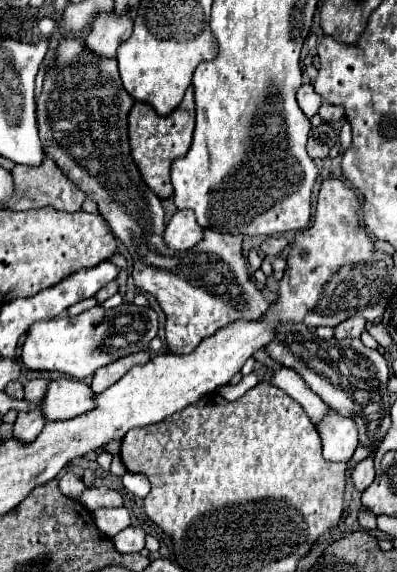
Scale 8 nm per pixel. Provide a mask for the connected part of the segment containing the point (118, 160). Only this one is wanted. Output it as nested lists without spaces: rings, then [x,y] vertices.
[[[67,37],[67,41],[61,41],[57,47],[55,67],[45,75],[43,93],[37,101],[39,137],[45,153],[59,165],[65,177],[69,177],[79,189],[83,189],[99,205],[99,213],[109,223],[115,237],[131,253],[133,259],[131,275],[135,285],[151,293],[167,315],[165,331],[167,331],[169,353],[183,355],[183,353],[191,353],[207,335],[213,335],[219,327],[225,327],[237,319],[247,319],[247,321],[259,319],[267,311],[269,299],[265,299],[249,279],[247,259],[243,257],[243,249],[241,249],[241,239],[243,239],[241,235],[223,235],[207,229],[203,233],[203,239],[187,253],[171,253],[171,249],[163,245],[161,233],[165,229],[165,221],[163,221],[161,199],[141,179],[141,173],[129,149],[127,117],[133,103],[135,101],[121,85],[117,61],[95,57],[95,53],[91,53],[77,39]]]

